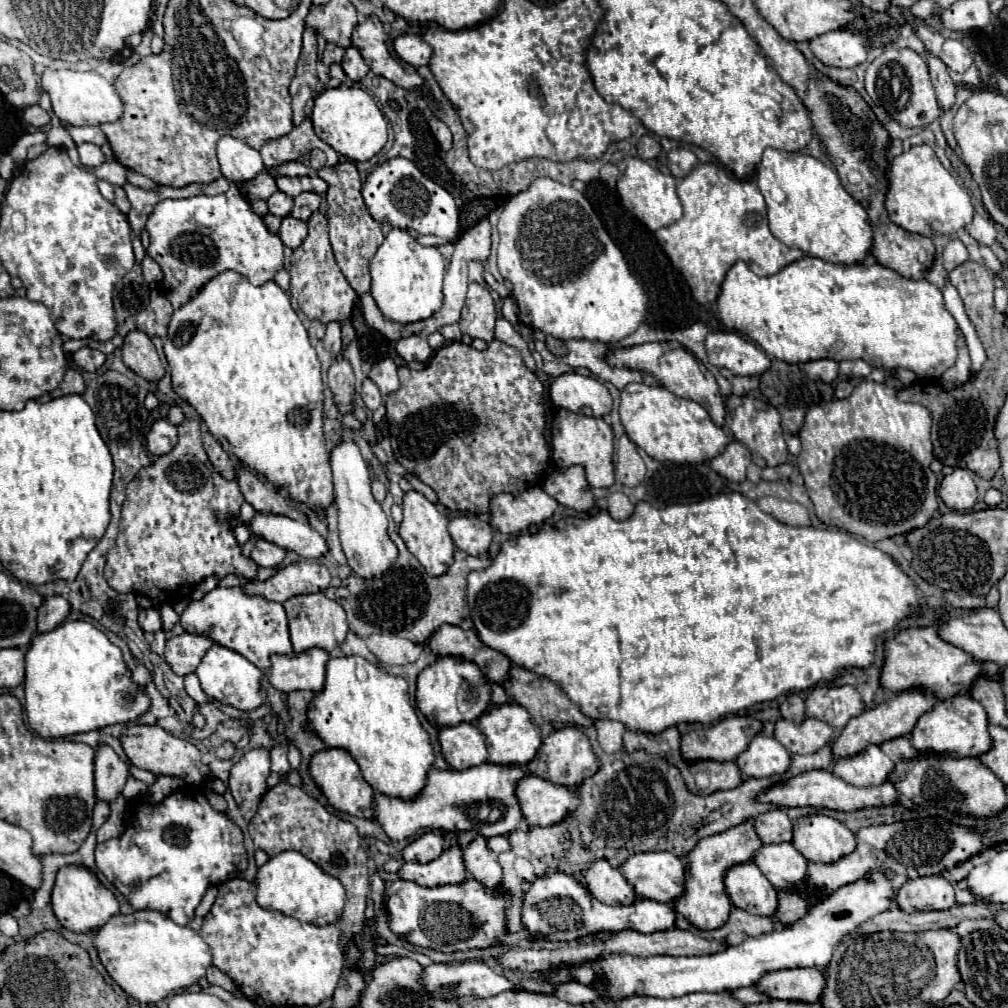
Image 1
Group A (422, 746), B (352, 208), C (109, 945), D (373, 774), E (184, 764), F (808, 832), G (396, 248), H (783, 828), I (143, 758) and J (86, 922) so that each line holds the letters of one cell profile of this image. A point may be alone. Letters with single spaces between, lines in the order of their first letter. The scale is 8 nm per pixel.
A D
B
C
E I
F
G
H
J

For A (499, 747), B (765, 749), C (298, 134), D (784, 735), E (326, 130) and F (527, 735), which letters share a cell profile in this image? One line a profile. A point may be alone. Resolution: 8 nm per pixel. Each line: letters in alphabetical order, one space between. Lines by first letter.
A F
B
C
D
E

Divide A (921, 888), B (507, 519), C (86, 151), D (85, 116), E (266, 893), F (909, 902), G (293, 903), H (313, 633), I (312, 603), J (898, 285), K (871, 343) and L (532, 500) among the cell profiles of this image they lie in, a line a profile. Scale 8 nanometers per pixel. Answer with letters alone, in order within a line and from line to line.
A F
B L
C
D
E G
H I
J K

